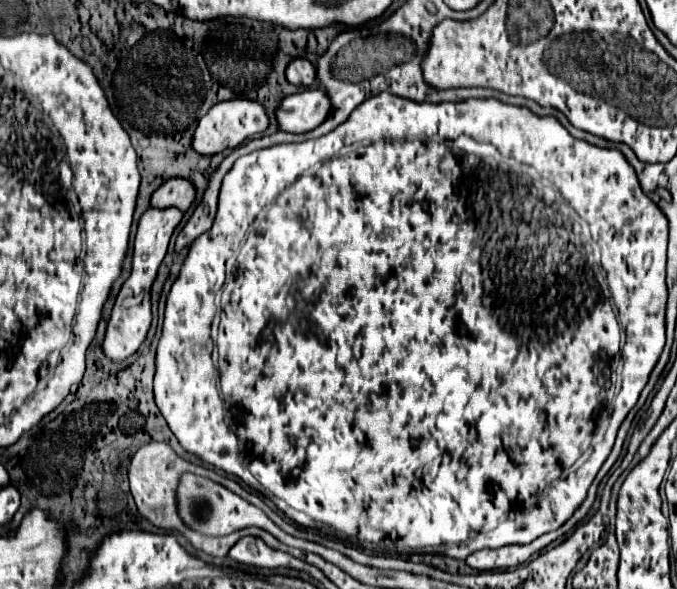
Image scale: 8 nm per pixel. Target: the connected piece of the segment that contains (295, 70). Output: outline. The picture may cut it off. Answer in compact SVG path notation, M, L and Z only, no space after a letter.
M295 59L289 63L287 79L297 87L311 87L317 79L317 69L309 59Z

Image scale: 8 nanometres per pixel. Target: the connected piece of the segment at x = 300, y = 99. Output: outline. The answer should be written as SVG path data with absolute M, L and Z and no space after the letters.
M305 89L299 95L289 95L277 111L279 129L289 133L305 133L321 125L331 109L325 89Z

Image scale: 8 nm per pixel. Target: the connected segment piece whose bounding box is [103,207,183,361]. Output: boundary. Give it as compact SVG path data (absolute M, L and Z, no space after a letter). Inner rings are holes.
M149 207L141 215L141 221L137 227L137 237L135 237L133 271L117 295L117 301L115 301L115 307L113 307L109 325L107 325L105 341L103 341L103 351L113 361L123 361L129 355L133 355L147 337L147 331L151 325L151 285L157 277L157 269L167 253L169 239L173 235L175 227L179 225L181 217L183 217L183 213L175 207L169 207L169 209Z

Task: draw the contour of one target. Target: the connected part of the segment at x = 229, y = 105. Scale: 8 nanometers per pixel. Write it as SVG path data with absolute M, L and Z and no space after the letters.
M229 99L213 105L209 113L199 121L193 137L193 149L197 153L219 153L225 149L235 149L239 143L243 143L247 137L253 137L257 133L263 133L269 127L269 117L261 101L257 99Z

